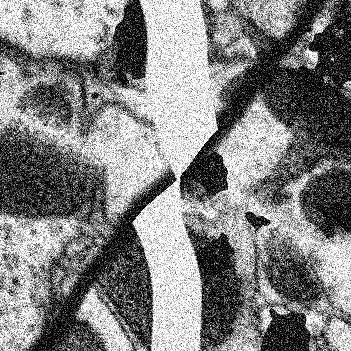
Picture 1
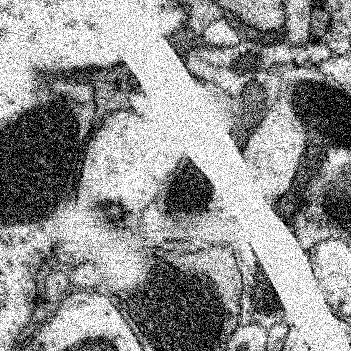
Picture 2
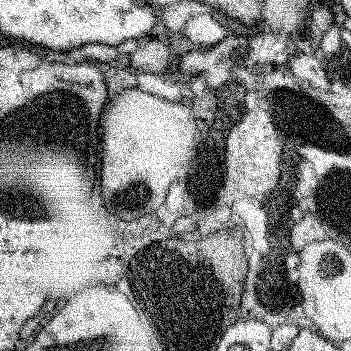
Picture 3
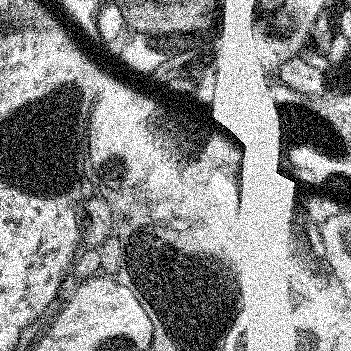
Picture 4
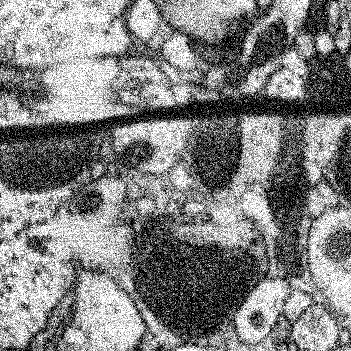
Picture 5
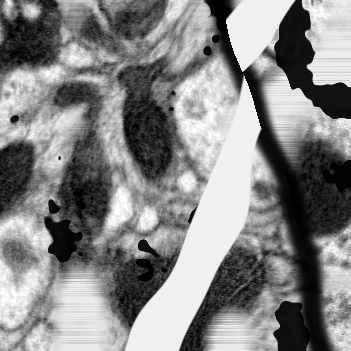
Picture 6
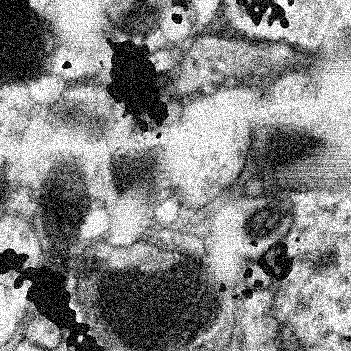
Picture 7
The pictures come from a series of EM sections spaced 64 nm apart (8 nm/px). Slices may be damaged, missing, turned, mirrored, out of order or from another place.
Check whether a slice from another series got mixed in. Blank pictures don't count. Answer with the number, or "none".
none

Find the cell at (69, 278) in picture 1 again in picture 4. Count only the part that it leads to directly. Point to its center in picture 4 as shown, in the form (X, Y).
(90, 262)

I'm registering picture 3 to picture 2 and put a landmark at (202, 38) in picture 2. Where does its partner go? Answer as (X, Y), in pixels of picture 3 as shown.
(186, 37)

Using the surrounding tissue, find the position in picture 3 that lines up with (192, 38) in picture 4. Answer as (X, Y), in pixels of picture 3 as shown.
(241, 23)

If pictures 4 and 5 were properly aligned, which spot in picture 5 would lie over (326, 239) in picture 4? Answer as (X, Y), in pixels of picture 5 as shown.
(314, 239)

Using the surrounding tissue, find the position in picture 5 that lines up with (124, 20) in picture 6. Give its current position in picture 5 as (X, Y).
(225, 42)

